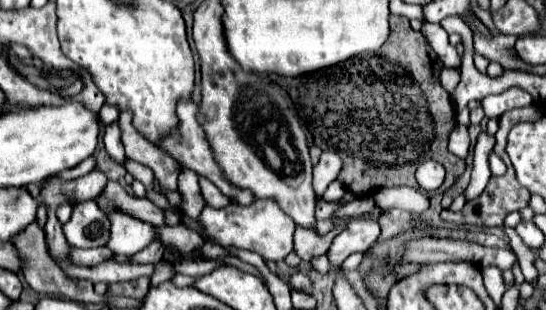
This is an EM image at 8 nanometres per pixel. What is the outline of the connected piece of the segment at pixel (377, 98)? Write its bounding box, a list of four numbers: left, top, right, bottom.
[276,16,466,196]

